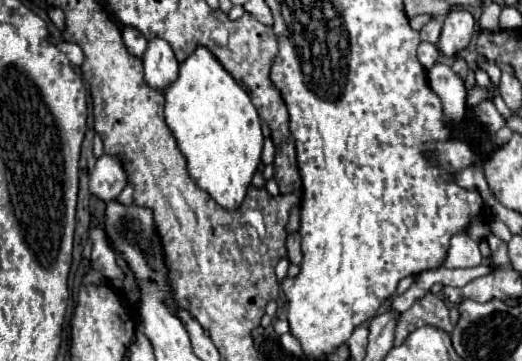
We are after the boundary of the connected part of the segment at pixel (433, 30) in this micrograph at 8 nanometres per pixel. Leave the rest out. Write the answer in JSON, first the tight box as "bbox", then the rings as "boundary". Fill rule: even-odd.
{"bbox":[421,19,441,43],"boundary":[[[431,19],[423,29],[421,29],[421,39],[427,43],[437,43],[441,35],[441,23],[437,19]]]}

